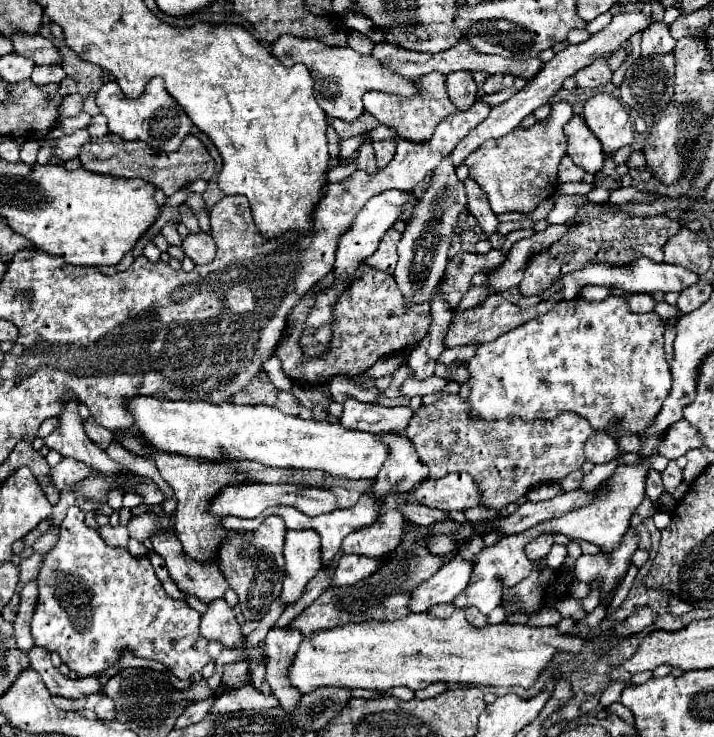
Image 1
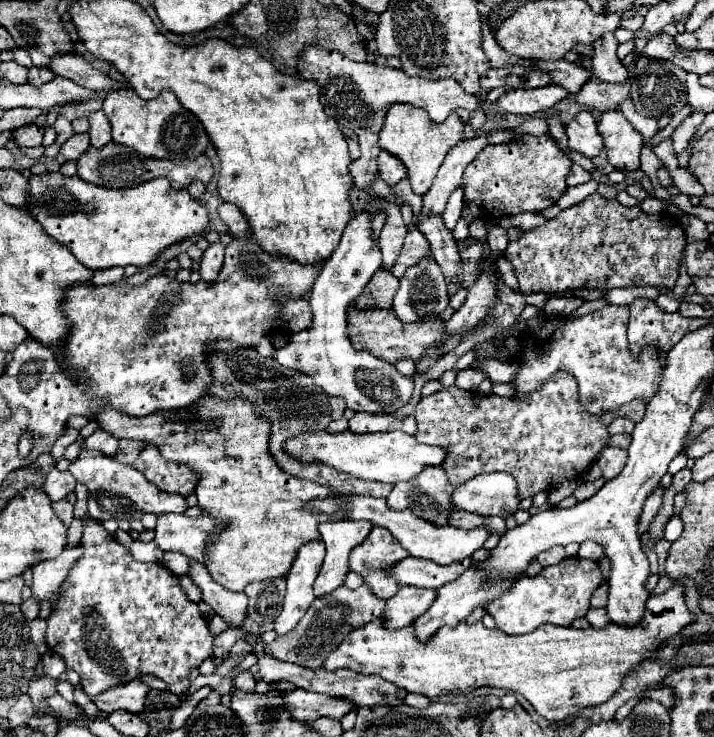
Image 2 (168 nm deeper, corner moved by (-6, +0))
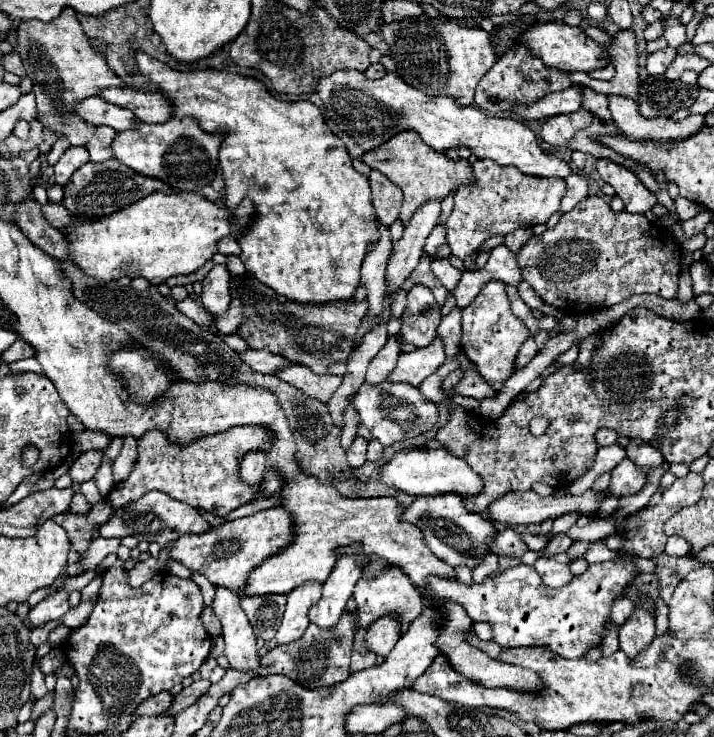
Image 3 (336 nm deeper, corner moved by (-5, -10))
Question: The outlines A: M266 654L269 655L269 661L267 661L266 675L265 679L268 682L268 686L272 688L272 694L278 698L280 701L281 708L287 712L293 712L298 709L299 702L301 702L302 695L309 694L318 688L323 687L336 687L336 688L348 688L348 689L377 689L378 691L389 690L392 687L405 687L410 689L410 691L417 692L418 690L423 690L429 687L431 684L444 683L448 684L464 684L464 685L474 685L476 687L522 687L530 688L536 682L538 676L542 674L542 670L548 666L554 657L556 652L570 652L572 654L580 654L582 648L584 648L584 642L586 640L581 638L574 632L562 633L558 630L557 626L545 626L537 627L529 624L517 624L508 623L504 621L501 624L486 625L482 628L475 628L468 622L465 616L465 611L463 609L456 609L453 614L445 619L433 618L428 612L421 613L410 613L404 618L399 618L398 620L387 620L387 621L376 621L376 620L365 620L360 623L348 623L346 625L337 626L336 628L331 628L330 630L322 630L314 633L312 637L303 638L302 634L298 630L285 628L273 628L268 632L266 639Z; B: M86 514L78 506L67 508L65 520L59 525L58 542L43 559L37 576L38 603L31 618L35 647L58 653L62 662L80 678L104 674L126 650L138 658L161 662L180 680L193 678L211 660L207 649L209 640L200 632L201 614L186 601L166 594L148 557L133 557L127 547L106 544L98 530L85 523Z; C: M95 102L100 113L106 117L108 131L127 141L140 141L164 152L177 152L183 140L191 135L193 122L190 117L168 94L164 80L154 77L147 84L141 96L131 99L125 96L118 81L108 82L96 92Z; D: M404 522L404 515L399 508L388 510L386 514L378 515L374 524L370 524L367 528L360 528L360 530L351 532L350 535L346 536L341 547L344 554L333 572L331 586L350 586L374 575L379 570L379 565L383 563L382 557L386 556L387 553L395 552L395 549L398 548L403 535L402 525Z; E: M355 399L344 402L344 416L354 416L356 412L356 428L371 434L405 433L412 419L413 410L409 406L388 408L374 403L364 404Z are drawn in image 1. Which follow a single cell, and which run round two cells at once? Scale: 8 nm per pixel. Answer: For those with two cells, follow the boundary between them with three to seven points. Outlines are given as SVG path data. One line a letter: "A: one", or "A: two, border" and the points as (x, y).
A: two, border (303, 638), (293, 656), (288, 671), (289, 681), (302, 694)
B: one
C: one
D: two, border (344, 554), (360, 553), (366, 556), (379, 556), (381, 558)
E: one

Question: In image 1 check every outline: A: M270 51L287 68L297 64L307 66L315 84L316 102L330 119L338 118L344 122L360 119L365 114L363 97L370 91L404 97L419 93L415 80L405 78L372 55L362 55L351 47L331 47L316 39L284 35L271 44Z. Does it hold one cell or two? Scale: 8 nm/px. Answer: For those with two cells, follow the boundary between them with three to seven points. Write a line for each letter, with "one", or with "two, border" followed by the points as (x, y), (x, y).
A: one

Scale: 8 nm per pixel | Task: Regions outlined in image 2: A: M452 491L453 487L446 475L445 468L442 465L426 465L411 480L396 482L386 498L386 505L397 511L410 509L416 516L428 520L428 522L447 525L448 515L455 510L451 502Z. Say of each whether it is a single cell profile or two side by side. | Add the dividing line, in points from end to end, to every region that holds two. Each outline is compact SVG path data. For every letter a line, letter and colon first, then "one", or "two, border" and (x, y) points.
A: one

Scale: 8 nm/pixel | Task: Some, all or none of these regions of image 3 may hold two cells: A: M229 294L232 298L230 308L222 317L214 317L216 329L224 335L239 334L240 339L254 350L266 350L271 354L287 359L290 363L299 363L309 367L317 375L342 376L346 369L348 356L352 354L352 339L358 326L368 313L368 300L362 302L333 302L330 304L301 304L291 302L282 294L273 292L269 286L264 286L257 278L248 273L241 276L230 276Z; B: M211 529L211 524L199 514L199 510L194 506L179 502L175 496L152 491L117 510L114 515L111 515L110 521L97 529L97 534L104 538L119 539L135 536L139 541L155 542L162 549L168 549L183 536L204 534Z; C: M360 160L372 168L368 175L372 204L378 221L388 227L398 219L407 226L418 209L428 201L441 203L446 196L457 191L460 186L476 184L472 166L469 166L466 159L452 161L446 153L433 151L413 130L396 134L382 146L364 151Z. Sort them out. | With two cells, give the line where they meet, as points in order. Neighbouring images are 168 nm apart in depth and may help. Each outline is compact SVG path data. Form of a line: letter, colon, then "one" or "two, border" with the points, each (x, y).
A: two, border (232, 299), (236, 298), (240, 302), (243, 315), (236, 333)
B: one
C: two, border (372, 170), (376, 169), (380, 172), (402, 193), (403, 199), (399, 207), (400, 218)

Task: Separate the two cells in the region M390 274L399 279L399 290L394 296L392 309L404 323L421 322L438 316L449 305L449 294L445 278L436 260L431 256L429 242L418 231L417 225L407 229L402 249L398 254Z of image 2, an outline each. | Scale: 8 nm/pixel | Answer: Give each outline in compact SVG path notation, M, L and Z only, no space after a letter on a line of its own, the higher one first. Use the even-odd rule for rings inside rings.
M414 223L413 227L407 229L402 249L394 265L389 269L390 274L400 279L404 276L407 268L410 268L413 264L417 264L423 256L430 255L429 242L425 240L424 234L418 231L417 225Z
M423 256L417 264L406 269L399 279L399 290L394 296L392 309L398 319L404 323L421 322L438 316L449 305L449 294L445 287L445 278L436 260Z

